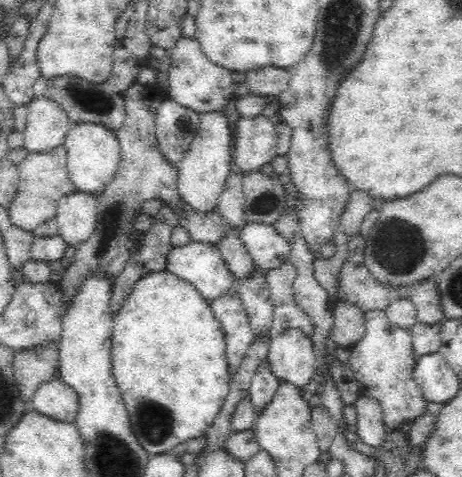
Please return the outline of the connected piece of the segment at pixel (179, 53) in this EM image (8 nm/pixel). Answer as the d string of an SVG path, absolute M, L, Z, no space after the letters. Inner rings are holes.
M180 37L170 48L171 67L169 68L168 98L181 105L208 114L221 112L222 108L232 100L235 83L232 81L232 69L216 65L207 58L197 40L193 37Z

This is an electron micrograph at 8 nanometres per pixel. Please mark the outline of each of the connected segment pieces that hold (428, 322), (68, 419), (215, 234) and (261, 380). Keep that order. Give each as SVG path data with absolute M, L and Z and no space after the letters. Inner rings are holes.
M426 278L418 287L412 288L407 297L415 307L414 327L436 327L445 320L434 278Z
M60 378L44 381L28 398L29 411L58 422L72 423L78 396Z
M186 207L184 214L178 211L178 216L179 225L188 232L190 241L219 246L220 242L224 242L224 238L228 238L232 232L235 232L235 226L222 218L219 212L201 216L194 214Z
M264 360L252 378L247 397L254 413L250 430L254 430L258 426L258 420L264 416L264 411L273 402L280 385L278 379L268 370L267 362Z

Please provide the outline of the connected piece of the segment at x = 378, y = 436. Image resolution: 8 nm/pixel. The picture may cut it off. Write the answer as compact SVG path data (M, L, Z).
M363 396L354 402L353 407L356 409L354 424L352 424L354 436L368 448L380 448L387 434L381 425L380 407L370 398Z

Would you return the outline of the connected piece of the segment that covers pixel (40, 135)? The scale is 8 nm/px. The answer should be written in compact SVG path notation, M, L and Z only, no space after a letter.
M34 97L26 104L24 145L30 151L47 151L60 146L73 127L65 110L49 98Z

